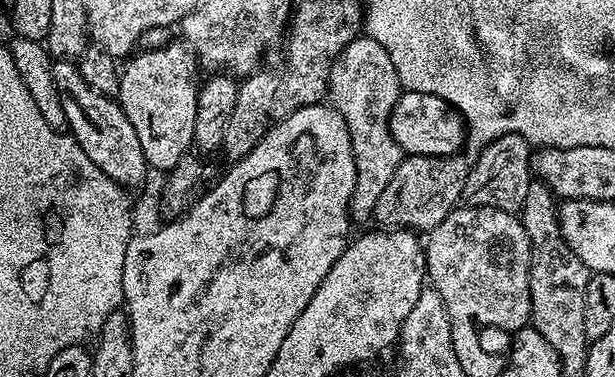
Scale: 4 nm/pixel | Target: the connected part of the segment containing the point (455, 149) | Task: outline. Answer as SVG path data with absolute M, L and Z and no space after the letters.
M403 91L398 96L396 107L392 107L390 116L390 134L396 143L400 143L403 154L411 157L447 157L453 153L461 154L466 143L466 122L444 99L436 95L424 95Z

